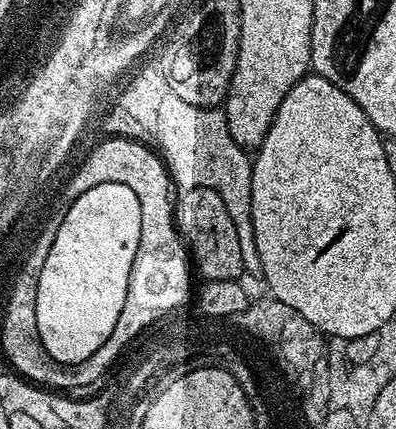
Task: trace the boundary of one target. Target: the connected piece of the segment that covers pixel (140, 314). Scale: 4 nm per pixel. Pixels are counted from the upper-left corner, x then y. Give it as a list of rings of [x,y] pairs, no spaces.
[[[113,135],[102,140],[101,144],[89,150],[88,157],[77,166],[76,173],[67,177],[67,181],[72,183],[72,188],[67,189],[68,196],[79,198],[92,188],[92,168],[100,168],[100,172],[96,172],[100,180],[104,183],[118,182],[134,190],[142,206],[142,230],[138,234],[138,250],[130,270],[126,302],[122,302],[122,314],[118,314],[118,322],[110,334],[112,344],[123,353],[143,328],[150,327],[155,320],[163,321],[173,304],[184,300],[187,281],[193,278],[194,272],[190,267],[190,253],[176,226],[174,185],[168,175],[168,165],[151,147],[134,139]]]

